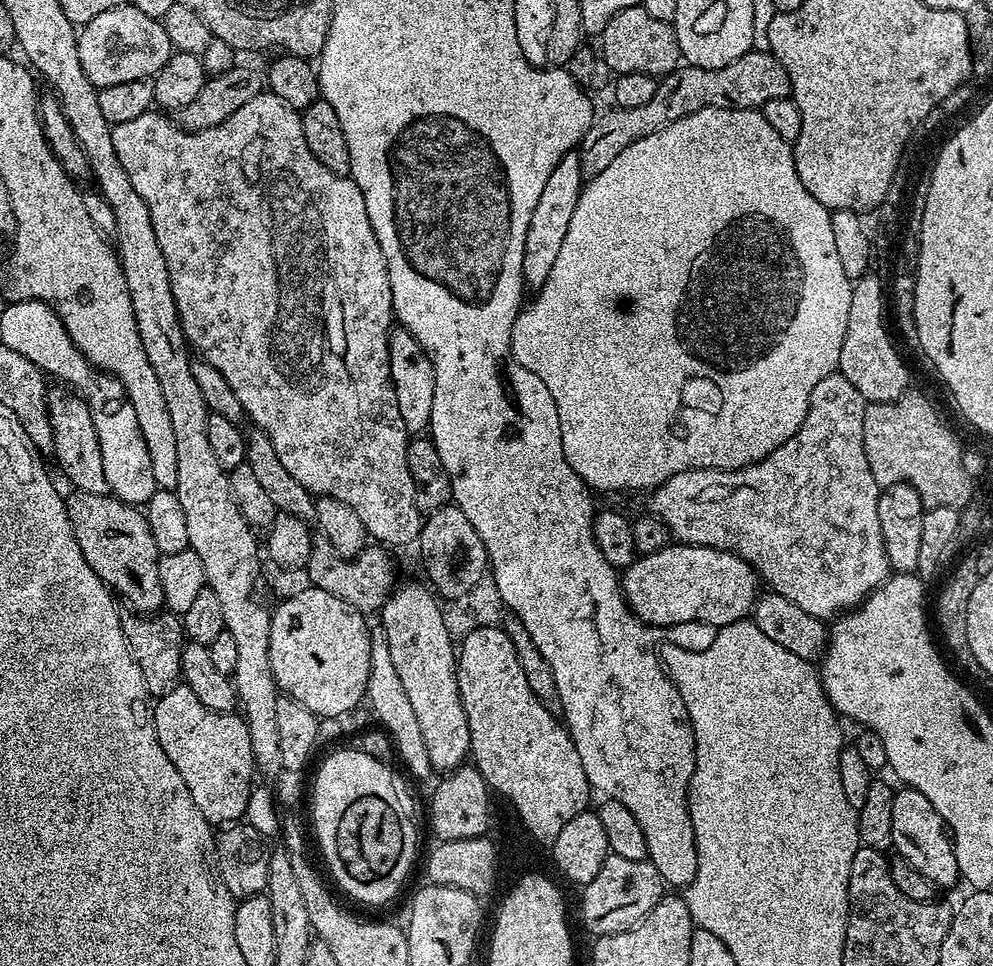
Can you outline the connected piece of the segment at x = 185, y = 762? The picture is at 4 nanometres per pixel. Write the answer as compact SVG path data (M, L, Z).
M182 682L151 705L152 725L158 742L182 774L194 806L212 826L227 826L239 821L248 811L254 781L250 734L243 715L236 712L206 710L202 702Z

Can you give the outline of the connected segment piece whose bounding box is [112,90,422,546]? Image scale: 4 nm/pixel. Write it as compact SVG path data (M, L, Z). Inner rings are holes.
M270 91L259 92L254 98L250 98L250 102L246 102L246 106L234 110L234 114L230 114L230 118L226 118L226 122L218 122L218 126L210 126L210 130L185 132L183 128L173 123L169 117L168 121L166 117L159 116L159 114L164 115L153 110L142 114L142 118L133 118L131 122L113 124L112 137L114 138L114 150L118 150L118 162L122 162L126 174L130 174L130 186L134 186L134 190L138 190L142 202L146 202L146 210L150 210L150 222L154 226L158 246L162 246L162 258L166 258L166 270L170 274L170 290L174 294L180 325L189 345L195 351L196 348L200 351L197 352L199 359L204 360L210 366L214 366L215 370L222 374L227 385L230 386L230 390L234 392L235 397L244 407L245 417L249 421L252 419L254 422L252 424L268 436L270 442L273 443L278 460L282 462L282 466L286 468L287 473L290 474L290 477L296 479L313 497L329 496L330 498L338 498L338 502L346 502L346 506L350 506L354 510L354 514L358 514L358 518L362 518L369 537L381 545L393 546L392 544L408 544L411 540L412 543L417 541L422 527L422 513L420 513L416 505L414 478L410 478L410 466L406 462L406 450L408 449L410 433L402 422L402 413L398 411L398 398L394 398L394 386L390 374L388 333L394 327L390 274L386 270L386 258L382 254L382 246L378 246L374 226L370 226L370 214L366 214L366 198L362 198L362 190L348 176L339 176L330 170L326 170L326 166L322 166L322 162L318 162L318 158L314 158L314 154L310 154L310 146L306 146L306 138L302 134L301 113L297 109L286 106L286 102L282 102L282 98L278 98Z

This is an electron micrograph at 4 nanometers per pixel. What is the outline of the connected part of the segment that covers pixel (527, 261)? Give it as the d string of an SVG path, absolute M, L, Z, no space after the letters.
M579 151L567 152L550 170L550 179L534 205L534 214L530 217L530 230L526 230L526 246L522 254L522 274L524 283L529 289L539 290L550 278L550 269L558 258L558 250L562 250L562 242L566 238L566 230L570 230L570 218L574 218L574 209L578 206L578 198L584 190L586 177L583 174Z

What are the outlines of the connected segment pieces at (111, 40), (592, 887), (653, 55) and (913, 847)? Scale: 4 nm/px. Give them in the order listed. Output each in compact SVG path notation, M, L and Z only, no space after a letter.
M122 2L117 8L98 14L98 18L90 18L90 22L79 29L76 41L78 62L82 62L86 78L90 78L98 90L155 77L174 51L163 23L142 14L142 10L130 2Z
M610 854L606 862L602 862L602 870L594 874L589 884L583 885L581 892L584 892L580 896L580 916L584 919L584 928L593 932L593 937L599 938L624 932L639 924L666 895L666 885L651 860L635 860Z
M642 6L627 8L614 14L606 30L598 37L598 48L609 69L616 74L641 72L663 78L682 64L675 27L671 23L654 18Z
M904 786L894 798L894 842L895 855L906 858L914 870L921 872L937 889L952 888L961 879L956 850L944 819L934 810L930 798L918 790Z

